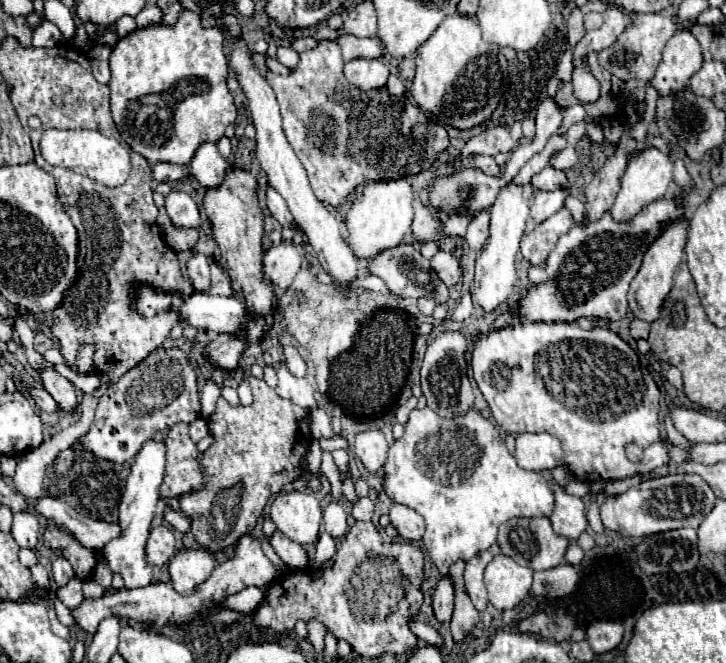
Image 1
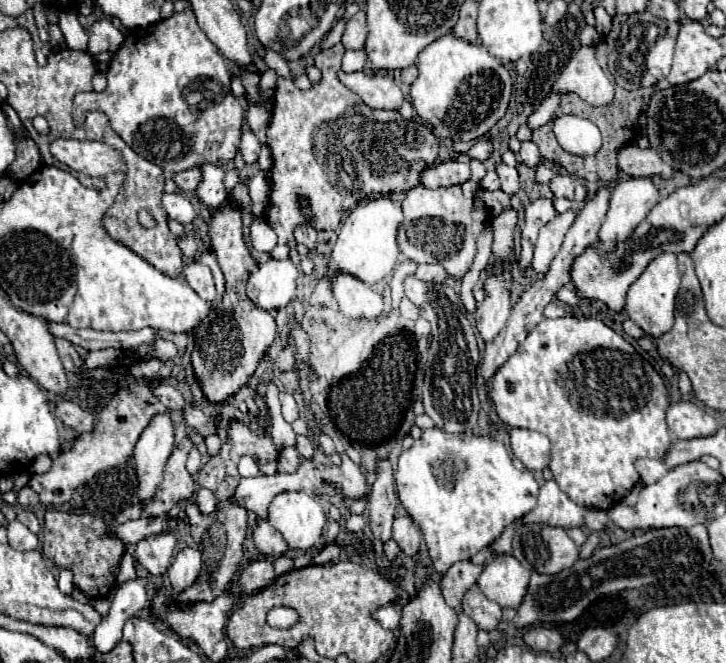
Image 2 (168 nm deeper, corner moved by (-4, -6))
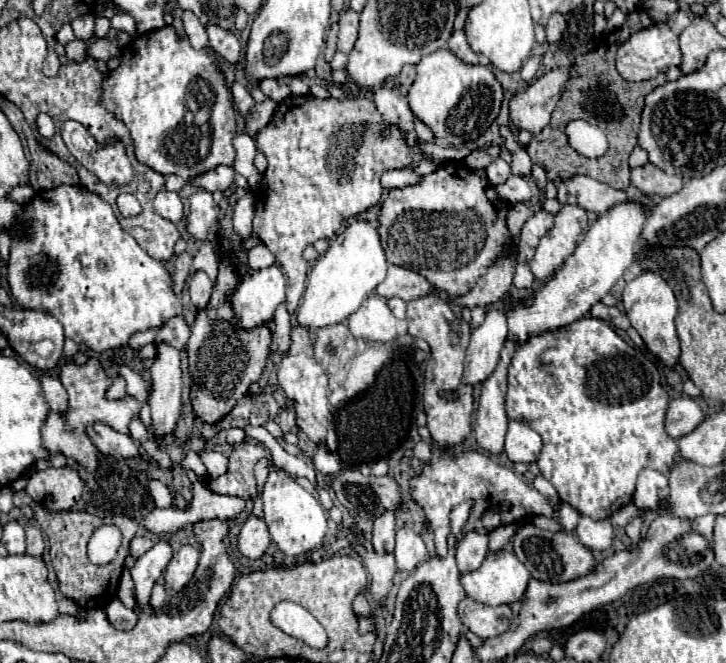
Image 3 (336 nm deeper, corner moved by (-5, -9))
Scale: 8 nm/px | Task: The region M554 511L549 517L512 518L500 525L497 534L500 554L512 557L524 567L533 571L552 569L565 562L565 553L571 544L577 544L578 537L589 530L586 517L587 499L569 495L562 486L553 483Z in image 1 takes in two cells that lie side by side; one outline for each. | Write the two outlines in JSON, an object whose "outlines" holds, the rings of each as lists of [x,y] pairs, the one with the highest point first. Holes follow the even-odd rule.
{"outlines":[[[[553,483],[554,511],[550,515],[552,529],[556,535],[565,537],[570,544],[577,544],[578,537],[589,530],[586,517],[587,499],[569,495],[562,486]]],[[[549,517],[512,518],[500,525],[496,543],[500,554],[512,557],[516,563],[533,571],[552,569],[563,564],[567,548],[571,545],[565,537],[554,533]]]]}

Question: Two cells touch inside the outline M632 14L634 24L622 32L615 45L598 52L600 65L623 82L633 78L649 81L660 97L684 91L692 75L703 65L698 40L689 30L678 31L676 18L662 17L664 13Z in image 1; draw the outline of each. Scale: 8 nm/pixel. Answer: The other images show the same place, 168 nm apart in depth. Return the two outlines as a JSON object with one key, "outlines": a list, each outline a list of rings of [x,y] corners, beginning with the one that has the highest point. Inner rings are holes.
{"outlines":[[[[661,12],[632,14],[635,17],[634,24],[622,32],[615,45],[607,49],[601,49],[597,56],[600,65],[606,71],[609,71],[611,76],[617,76],[623,82],[633,78],[648,82],[652,80],[653,73],[656,72],[657,65],[660,64],[666,42],[672,38],[672,35],[679,32],[678,22],[674,17],[672,19],[662,17],[666,14]]],[[[680,30],[666,42],[660,64],[650,84],[660,97],[684,91],[692,75],[703,65],[702,49],[691,31]]]]}

